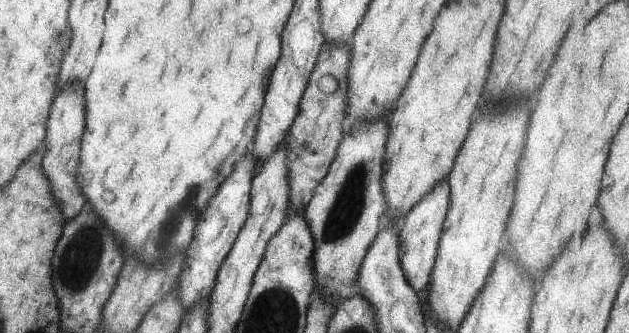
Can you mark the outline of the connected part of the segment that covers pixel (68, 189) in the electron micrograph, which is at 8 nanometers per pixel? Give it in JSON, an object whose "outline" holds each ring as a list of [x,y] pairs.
{"outline":[[[83,82],[68,83],[57,90],[55,98],[52,100],[49,114],[46,120],[46,131],[42,140],[45,147],[45,154],[41,157],[41,170],[47,177],[49,188],[57,206],[63,214],[63,220],[73,218],[81,206],[83,198],[79,188],[75,186],[75,168],[79,164],[79,140],[83,132],[83,122],[85,122],[85,108],[83,108]]]}

